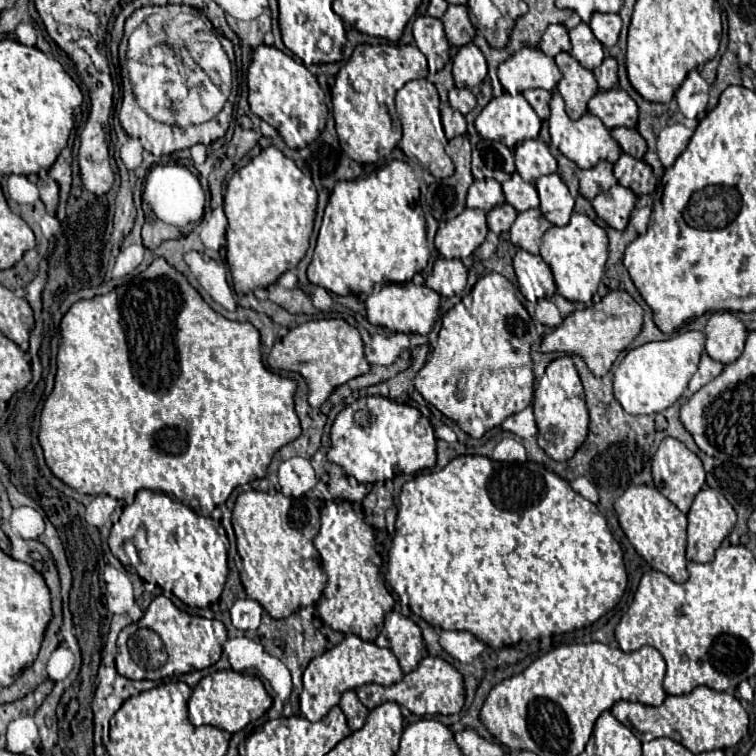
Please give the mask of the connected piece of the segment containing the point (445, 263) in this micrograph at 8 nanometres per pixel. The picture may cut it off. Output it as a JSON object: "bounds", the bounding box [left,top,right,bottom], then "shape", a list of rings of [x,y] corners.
{"bounds":[425,257,467,297],"shape":[[[439,257],[433,265],[433,271],[425,279],[427,287],[437,291],[443,297],[459,295],[467,285],[467,269],[461,259],[443,259]]]}

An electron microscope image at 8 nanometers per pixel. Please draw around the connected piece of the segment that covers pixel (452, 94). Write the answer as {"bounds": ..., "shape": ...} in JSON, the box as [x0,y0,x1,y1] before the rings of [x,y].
{"bounds":[449,87,477,115],"shape":[[[453,87],[449,91],[449,103],[451,103],[453,109],[457,109],[463,115],[467,115],[477,105],[475,95],[471,93],[471,89],[457,89],[457,87]]]}

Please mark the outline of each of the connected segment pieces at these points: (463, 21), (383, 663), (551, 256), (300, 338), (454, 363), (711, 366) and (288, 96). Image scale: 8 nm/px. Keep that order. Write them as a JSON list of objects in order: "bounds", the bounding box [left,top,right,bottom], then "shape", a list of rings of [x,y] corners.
[{"bounds":[441,5,475,47],"shape":[[[449,5],[449,9],[441,17],[441,21],[445,25],[445,33],[447,33],[447,39],[451,45],[463,47],[469,41],[473,41],[475,27],[469,19],[467,5]]]},{"bounds":[299,635,403,721],"shape":[[[345,635],[345,639],[333,649],[325,651],[321,657],[315,657],[302,675],[303,691],[299,695],[299,705],[302,715],[309,721],[321,721],[331,707],[335,707],[341,695],[347,689],[361,687],[365,683],[377,685],[393,685],[403,679],[403,671],[397,663],[397,657],[389,649],[381,649],[375,643],[363,641],[357,635]]]},{"bounds":[541,213,607,303],"shape":[[[573,213],[565,227],[551,227],[541,239],[541,257],[551,267],[557,293],[569,301],[589,303],[597,293],[607,261],[607,233],[585,213]]]},{"bounds":[267,317,369,407],"shape":[[[341,317],[307,321],[291,329],[281,341],[277,341],[267,357],[269,367],[283,371],[299,371],[309,385],[309,405],[319,407],[327,401],[331,391],[353,377],[369,373],[369,363],[363,355],[363,341],[355,327]]]},{"bounds":[415,273,539,439],"shape":[[[487,273],[475,283],[469,295],[443,315],[437,347],[417,373],[415,389],[425,397],[425,401],[453,419],[467,435],[479,439],[485,431],[499,427],[509,415],[523,411],[531,403],[535,383],[531,347],[539,339],[527,309],[515,295],[513,283],[499,273]]]},{"bounds":[689,353,723,393],"shape":[[[707,353],[701,355],[701,363],[699,363],[699,371],[693,375],[693,379],[689,381],[689,391],[697,393],[705,383],[709,383],[713,377],[717,377],[723,371],[723,363],[711,359]]]},{"bounds":[247,45,328,149],"shape":[[[259,45],[253,53],[247,79],[251,111],[275,127],[287,147],[301,149],[319,137],[327,121],[328,109],[315,75],[311,75],[303,63],[275,47]]]}]

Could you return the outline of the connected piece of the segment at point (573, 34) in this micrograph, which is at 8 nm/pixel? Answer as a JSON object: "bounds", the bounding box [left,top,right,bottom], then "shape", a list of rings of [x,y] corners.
{"bounds":[569,23,605,69],"shape":[[[579,23],[575,29],[569,31],[569,37],[571,37],[571,43],[573,43],[571,55],[587,69],[599,67],[599,63],[605,57],[605,51],[603,51],[603,45],[595,39],[589,25]]]}

